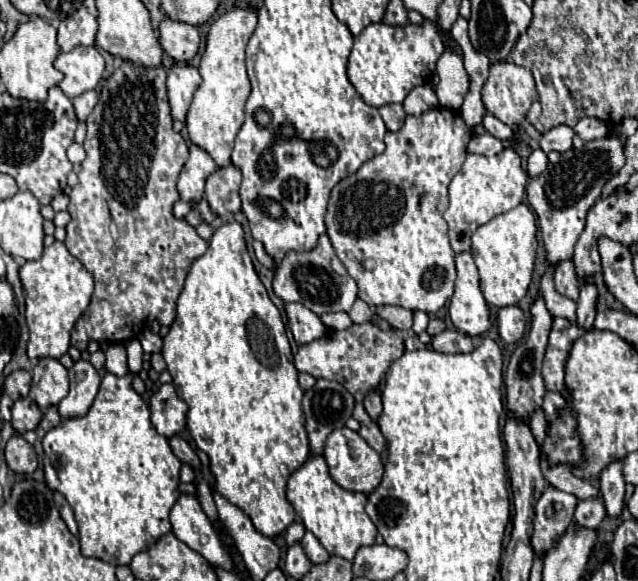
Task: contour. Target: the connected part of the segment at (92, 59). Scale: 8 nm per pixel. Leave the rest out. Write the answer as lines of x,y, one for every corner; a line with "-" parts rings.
78,46
72,52
60,52
54,66
64,74
58,86
68,98
94,90
104,74
104,58
94,46

